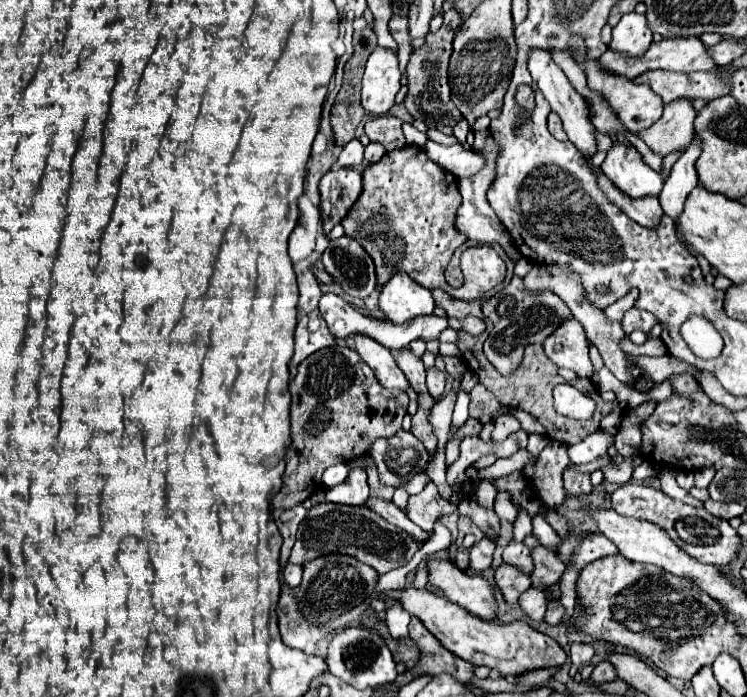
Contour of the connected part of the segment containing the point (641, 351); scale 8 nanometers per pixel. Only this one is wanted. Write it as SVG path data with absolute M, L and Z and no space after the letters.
M628 337L622 339L619 343L621 349L625 353L632 354L634 356L663 356L668 353L666 345L663 341L658 339L647 339L644 344L637 346L630 342Z

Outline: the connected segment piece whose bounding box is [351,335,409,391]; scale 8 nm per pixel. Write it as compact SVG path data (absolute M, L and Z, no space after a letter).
M351 335L351 339L355 341L355 351L373 369L375 377L383 387L403 389L403 391L409 387L403 371L397 367L389 349L385 349L383 345L379 345L375 339L367 335Z

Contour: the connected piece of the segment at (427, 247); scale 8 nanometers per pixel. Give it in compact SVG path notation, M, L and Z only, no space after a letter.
M407 145L385 153L379 163L363 171L363 193L341 225L345 227L345 235L359 241L373 259L379 291L381 285L399 271L405 271L427 289L441 287L447 291L449 285L443 275L445 265L453 257L453 251L465 243L465 237L455 229L459 205L457 177L433 163L425 149Z

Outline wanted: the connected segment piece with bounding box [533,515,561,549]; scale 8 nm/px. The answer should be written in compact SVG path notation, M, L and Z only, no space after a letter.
M537 515L535 525L533 525L533 533L535 533L537 539L541 541L541 545L545 545L545 547L549 547L549 549L555 549L555 547L559 545L559 541L561 541L561 537L553 531L553 527L545 521L543 515Z

